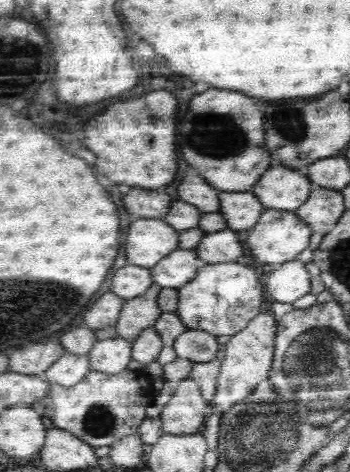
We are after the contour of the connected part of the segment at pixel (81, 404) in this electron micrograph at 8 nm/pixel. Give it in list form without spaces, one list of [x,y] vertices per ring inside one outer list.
[[[130,368],[123,369],[122,372],[114,373],[114,375],[91,370],[73,387],[52,384],[50,392],[47,393],[47,397],[43,400],[46,407],[44,415],[50,418],[53,427],[69,431],[93,448],[104,447],[104,445],[110,446],[114,441],[118,441],[118,439],[122,439],[126,435],[137,435],[138,426],[146,419],[146,409],[151,404],[144,387],[140,385],[138,376],[139,373]]]

